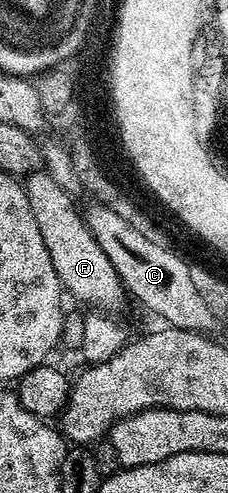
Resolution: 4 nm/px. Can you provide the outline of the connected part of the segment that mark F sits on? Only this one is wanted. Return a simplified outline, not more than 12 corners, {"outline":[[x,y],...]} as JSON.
{"outline":[[24,180],[62,288],[117,313],[127,292],[74,196]]}

